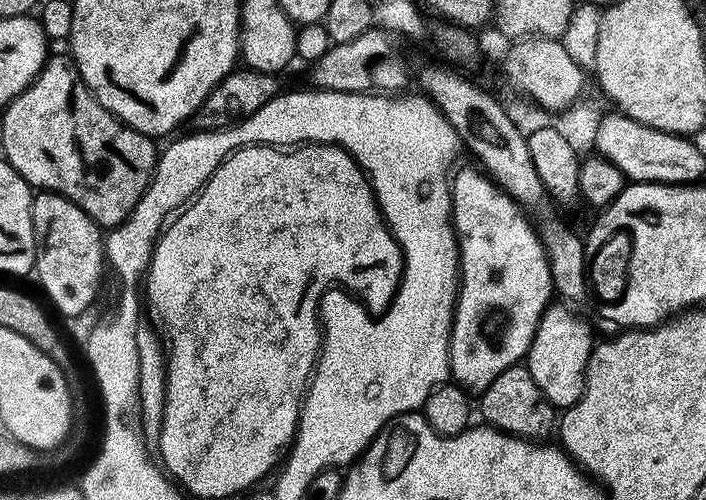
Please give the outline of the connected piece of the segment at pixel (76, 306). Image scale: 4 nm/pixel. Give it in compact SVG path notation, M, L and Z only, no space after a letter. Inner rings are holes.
M48 194L45 197L44 212L48 217L45 218L44 224L42 220L42 235L38 240L34 276L40 279L40 284L48 295L49 305L52 303L64 316L80 316L95 302L96 295L100 292L100 279L104 276L106 236L100 225L95 224L73 200L68 200L59 194Z

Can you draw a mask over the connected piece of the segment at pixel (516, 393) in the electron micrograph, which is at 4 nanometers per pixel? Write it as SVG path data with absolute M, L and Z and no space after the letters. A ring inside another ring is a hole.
M517 366L502 370L498 378L490 382L490 386L479 397L478 412L484 415L485 425L498 428L510 436L518 436L529 442L539 441L539 436L553 435L558 424L557 409L538 390L530 370L526 366Z

